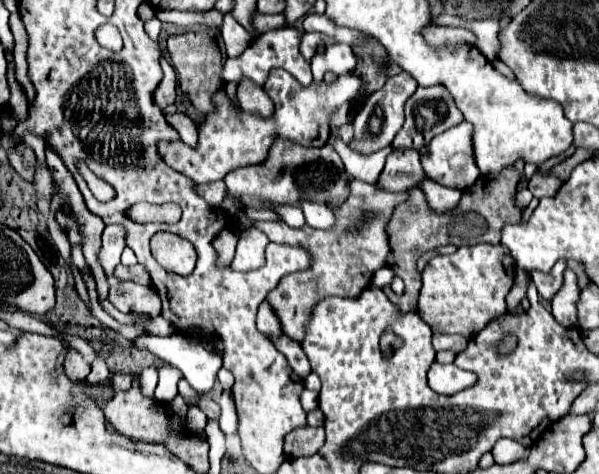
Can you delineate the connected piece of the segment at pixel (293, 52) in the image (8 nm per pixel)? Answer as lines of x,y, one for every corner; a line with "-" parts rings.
286,26
282,30
272,30
272,32
264,32
260,34
238,58
228,58
224,64
223,79
225,82
240,82
244,76
252,78
256,84
264,84
268,78
268,72
272,68
284,68
286,72
290,72
300,84
308,86
312,82
312,72
310,72
310,62
304,60
304,56
298,50
300,44
300,32

